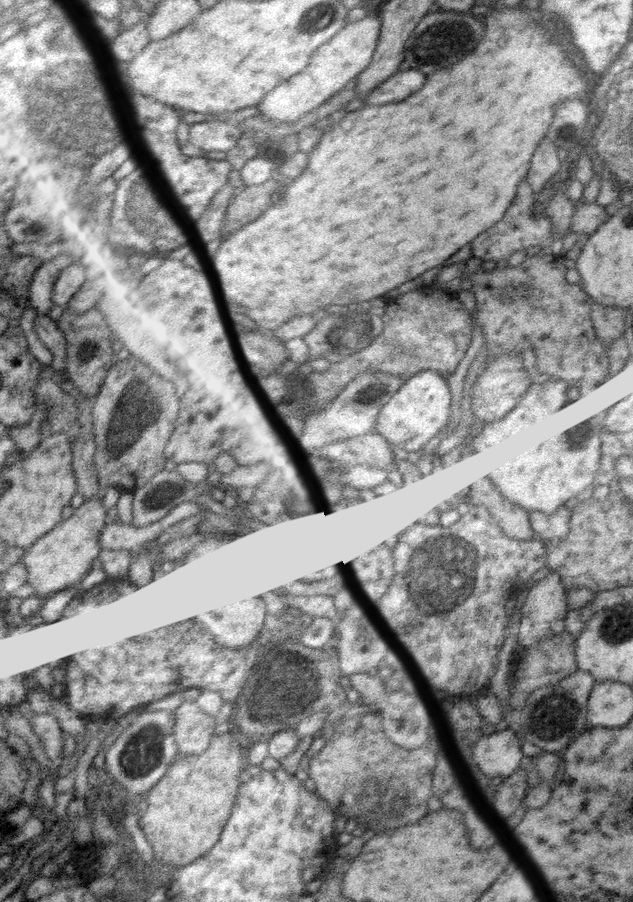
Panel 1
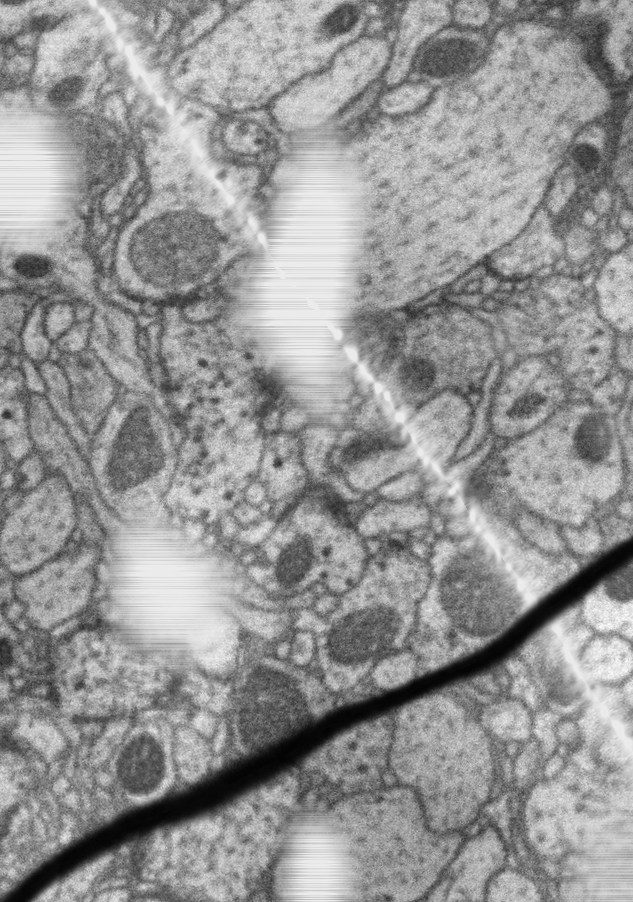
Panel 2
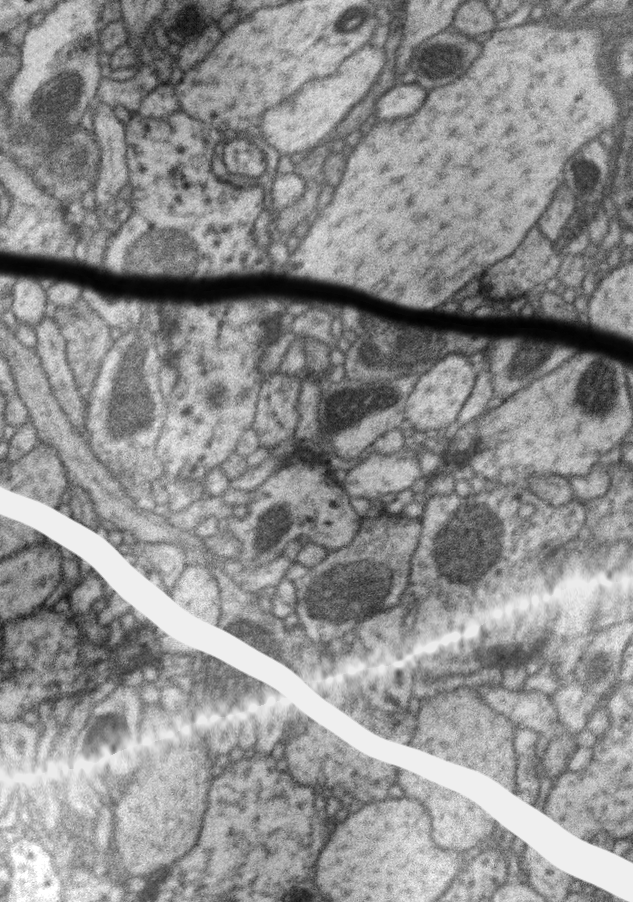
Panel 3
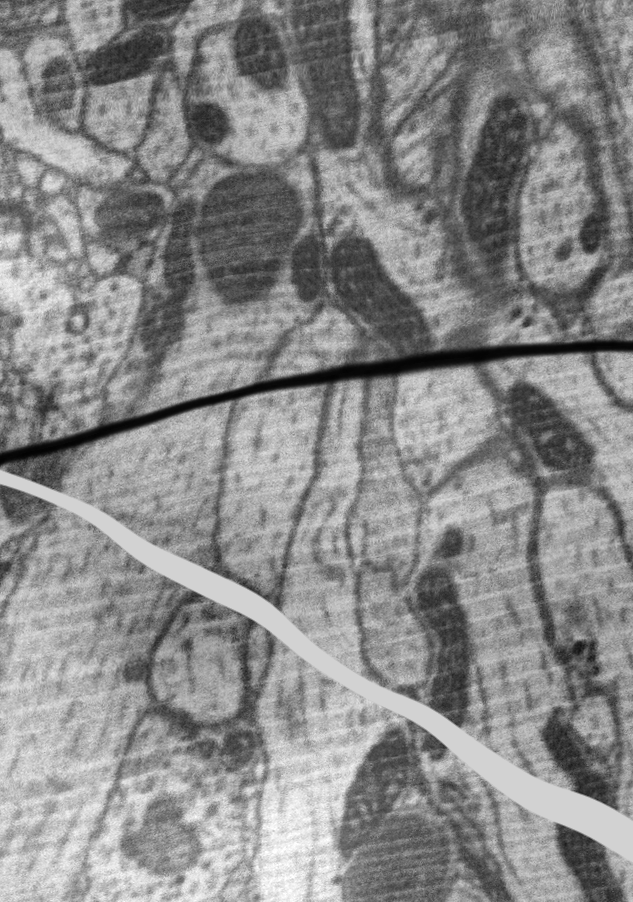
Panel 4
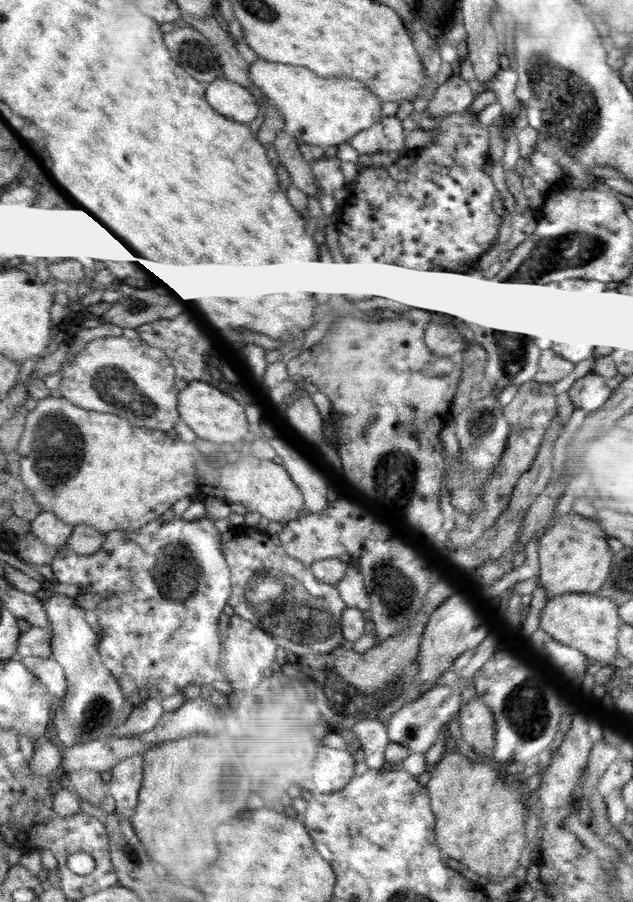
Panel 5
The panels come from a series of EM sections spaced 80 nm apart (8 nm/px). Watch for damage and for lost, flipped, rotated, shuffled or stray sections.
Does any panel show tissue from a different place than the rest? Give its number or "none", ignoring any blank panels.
4

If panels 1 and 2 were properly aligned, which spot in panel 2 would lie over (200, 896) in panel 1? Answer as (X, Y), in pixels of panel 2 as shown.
(164, 855)

